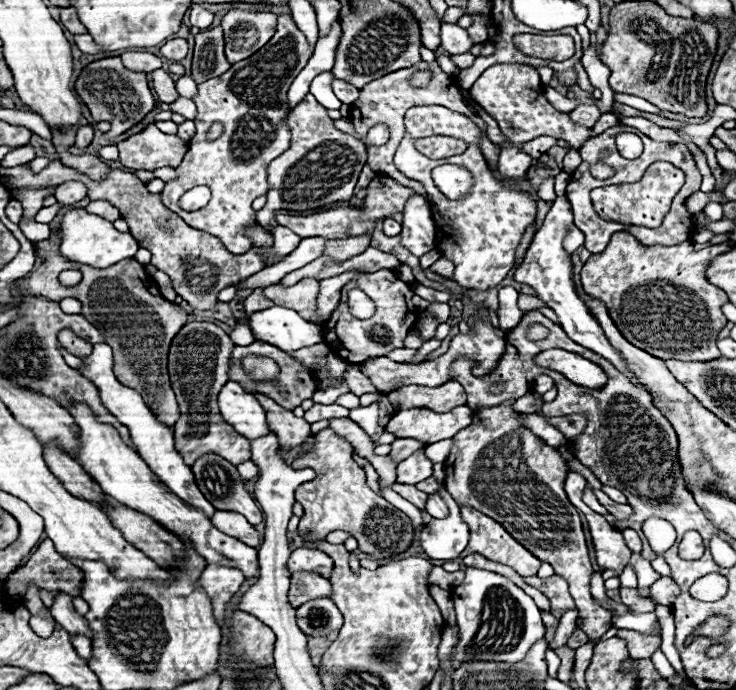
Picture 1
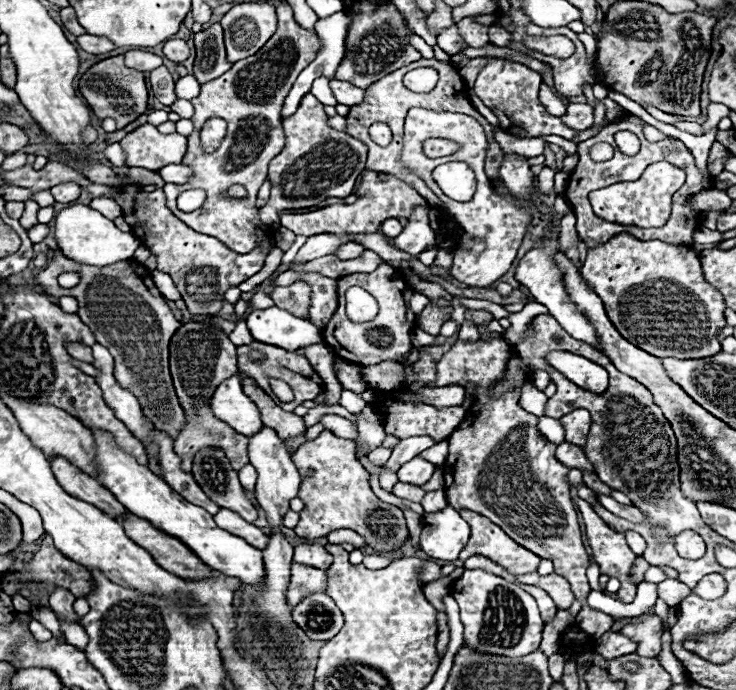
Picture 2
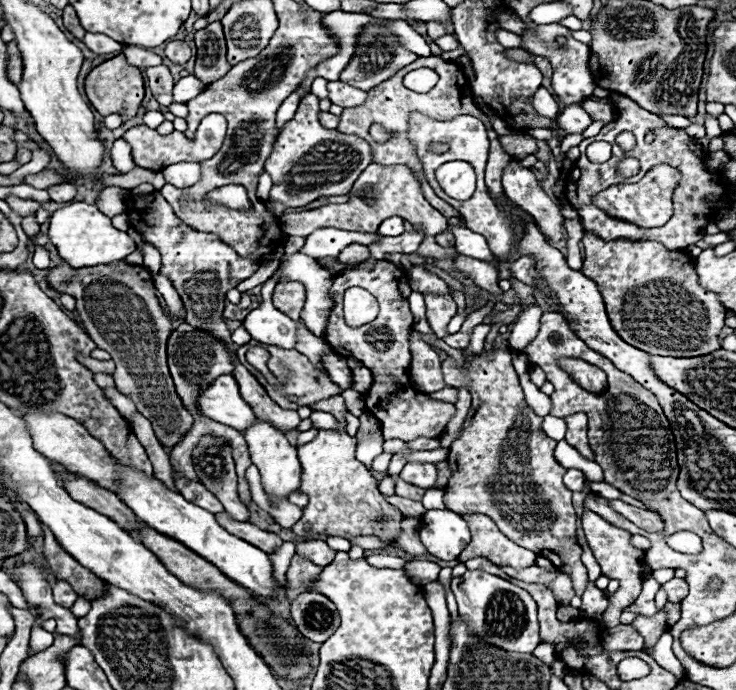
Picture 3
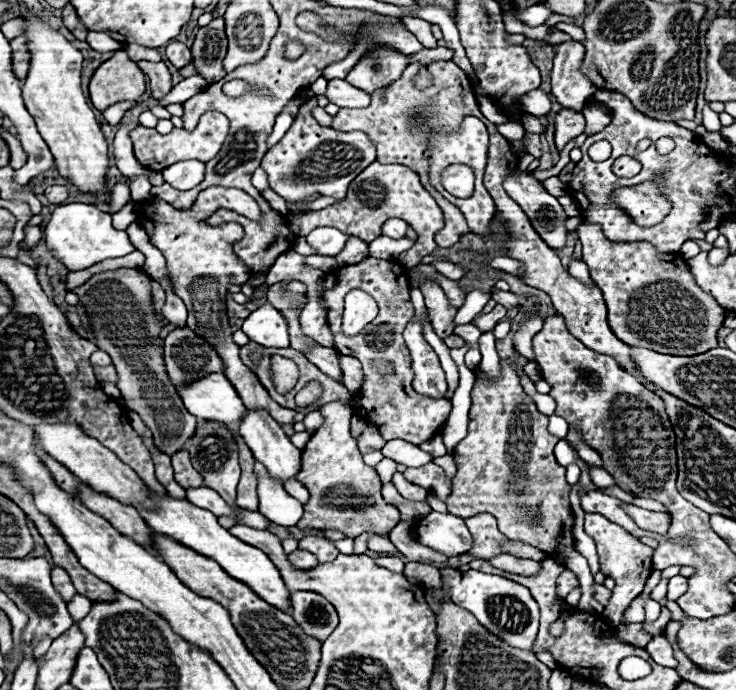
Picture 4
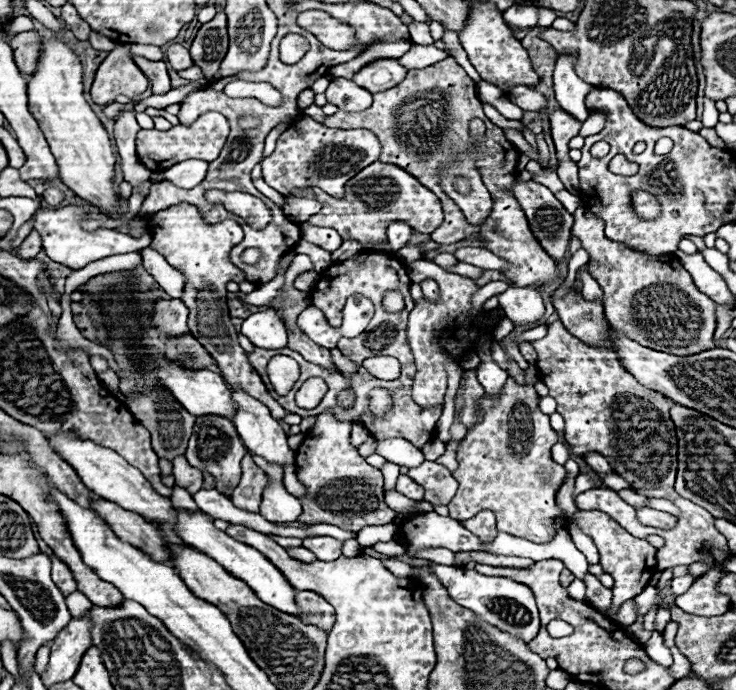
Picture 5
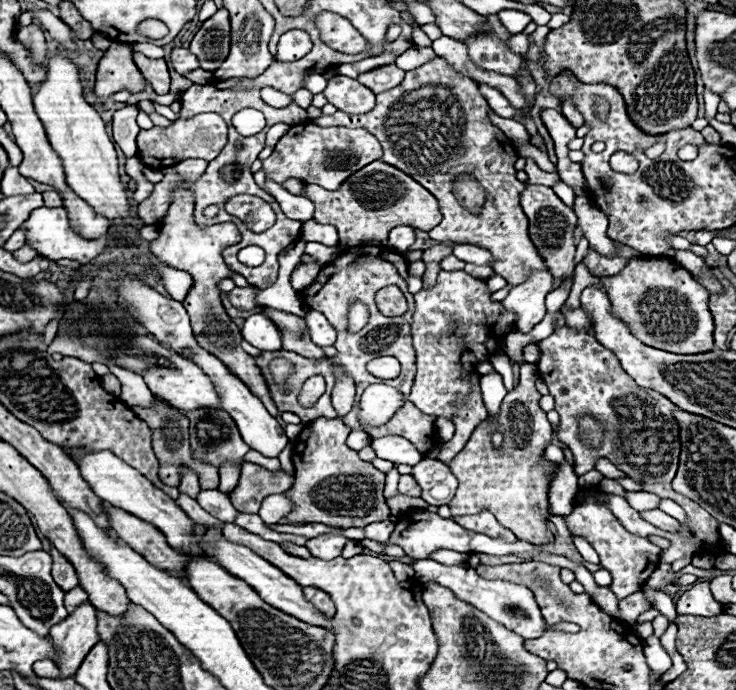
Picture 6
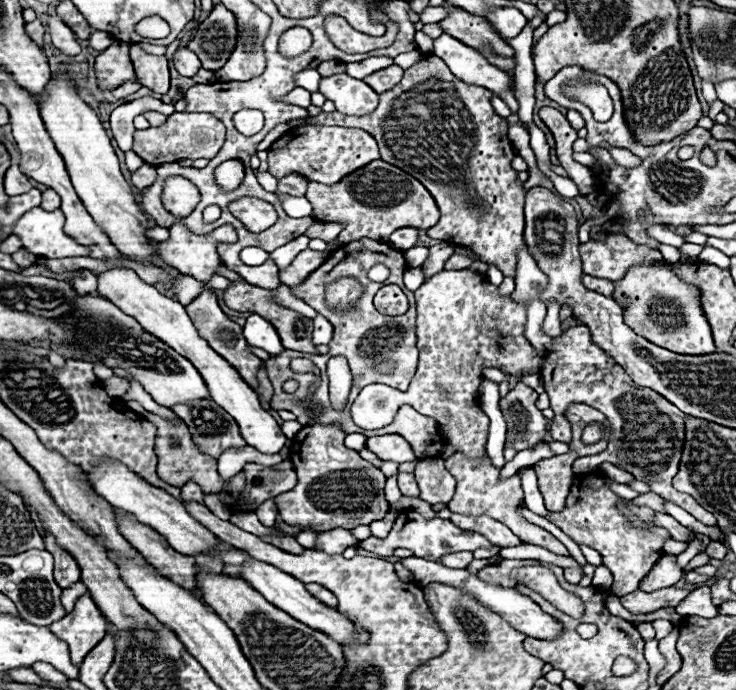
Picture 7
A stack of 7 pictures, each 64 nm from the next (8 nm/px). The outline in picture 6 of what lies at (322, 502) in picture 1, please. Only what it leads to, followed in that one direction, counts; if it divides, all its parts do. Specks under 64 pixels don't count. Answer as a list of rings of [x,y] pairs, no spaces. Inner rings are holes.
[[[316,418],[296,438],[298,442],[294,444],[294,452],[292,452],[292,460],[294,460],[294,468],[296,468],[296,478],[294,478],[294,486],[286,492],[286,496],[296,504],[296,508],[288,514],[290,522],[302,522],[302,524],[320,522],[320,524],[328,524],[328,526],[334,526],[334,528],[364,528],[364,526],[368,526],[372,522],[388,520],[392,516],[390,508],[386,506],[386,498],[382,496],[384,474],[380,470],[376,470],[370,462],[364,462],[358,456],[356,450],[346,446],[348,434],[350,434],[350,430],[342,424],[342,420],[338,420],[338,418]],[[336,476],[362,476],[362,478],[352,478],[354,480],[352,496],[348,496],[348,486],[350,486],[348,478],[336,480]]]

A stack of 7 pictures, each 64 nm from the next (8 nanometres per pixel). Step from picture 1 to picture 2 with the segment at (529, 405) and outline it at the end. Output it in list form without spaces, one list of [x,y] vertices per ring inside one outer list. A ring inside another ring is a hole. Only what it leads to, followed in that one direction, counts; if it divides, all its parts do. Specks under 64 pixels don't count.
[[[526,382],[526,388],[522,388],[522,394],[520,394],[520,406],[526,410],[526,412],[532,412],[534,416],[544,416],[544,406],[546,406],[546,396],[544,392],[540,392],[532,382]]]

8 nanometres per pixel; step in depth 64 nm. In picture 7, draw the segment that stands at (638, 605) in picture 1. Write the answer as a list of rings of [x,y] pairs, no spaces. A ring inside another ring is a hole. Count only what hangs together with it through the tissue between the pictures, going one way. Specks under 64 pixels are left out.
[[[578,474],[572,486],[572,492],[568,496],[566,508],[562,512],[550,512],[548,520],[554,522],[560,530],[564,530],[576,544],[586,544],[602,554],[604,566],[614,576],[614,584],[610,586],[610,590],[622,598],[638,590],[640,580],[656,566],[656,562],[664,554],[662,544],[670,538],[670,534],[664,528],[658,528],[652,524],[654,510],[638,508],[630,500],[626,500],[626,506],[650,526],[650,530],[632,528],[632,524],[616,510],[616,504],[622,498],[608,488],[608,482],[610,478],[606,478],[604,474]]]

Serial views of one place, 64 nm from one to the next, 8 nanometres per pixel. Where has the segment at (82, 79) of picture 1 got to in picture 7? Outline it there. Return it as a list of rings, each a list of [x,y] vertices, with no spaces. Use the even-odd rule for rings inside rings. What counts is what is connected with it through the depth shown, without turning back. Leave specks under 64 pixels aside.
[[[114,40],[112,46],[108,46],[98,58],[96,58],[96,76],[98,84],[104,90],[116,90],[124,82],[136,82],[136,72],[132,66],[132,60],[128,56],[130,44]]]

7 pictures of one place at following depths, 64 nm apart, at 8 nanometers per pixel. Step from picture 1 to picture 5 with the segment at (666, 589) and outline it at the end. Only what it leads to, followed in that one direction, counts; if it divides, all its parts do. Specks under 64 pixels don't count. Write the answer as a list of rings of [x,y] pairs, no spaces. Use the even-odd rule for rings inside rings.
[[[680,576],[680,578],[672,578],[672,584],[670,584],[670,590],[672,590],[672,596],[680,596],[680,594],[684,594],[688,588],[690,588],[690,584],[694,582],[694,578],[692,576]]]

